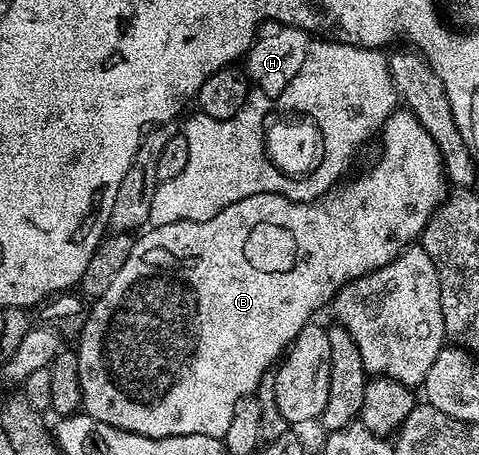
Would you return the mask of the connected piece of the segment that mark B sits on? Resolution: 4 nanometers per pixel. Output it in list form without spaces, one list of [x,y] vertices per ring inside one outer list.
[[[408,109],[393,110],[392,115],[385,120],[379,138],[380,159],[361,178],[348,183],[345,181],[339,188],[314,202],[292,202],[280,194],[255,194],[222,208],[218,216],[205,222],[175,222],[145,229],[135,239],[126,264],[114,276],[110,288],[91,303],[92,311],[80,330],[80,343],[75,343],[83,413],[89,414],[94,420],[102,420],[102,424],[110,424],[126,432],[145,434],[151,438],[201,434],[223,439],[226,428],[230,428],[234,408],[244,398],[255,395],[261,376],[277,365],[278,359],[292,345],[300,329],[313,321],[312,313],[323,306],[325,309],[343,286],[390,264],[405,246],[415,243],[432,219],[432,214],[444,201],[446,175],[440,153],[430,132],[426,132],[426,128],[418,124],[418,120]]]

